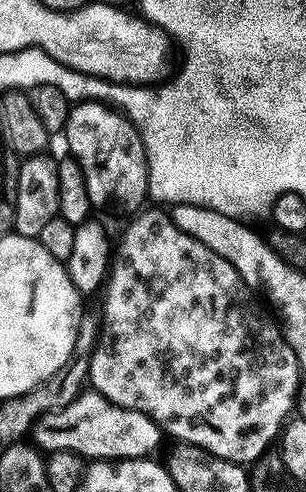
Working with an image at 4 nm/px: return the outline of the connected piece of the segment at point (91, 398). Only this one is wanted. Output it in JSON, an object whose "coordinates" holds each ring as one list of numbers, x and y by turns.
{"coordinates":[[85,389,70,405,45,412,32,427,30,439,41,452,73,451,88,461,142,459,153,454,152,450,162,440,162,432,146,413,122,409,98,392]]}

